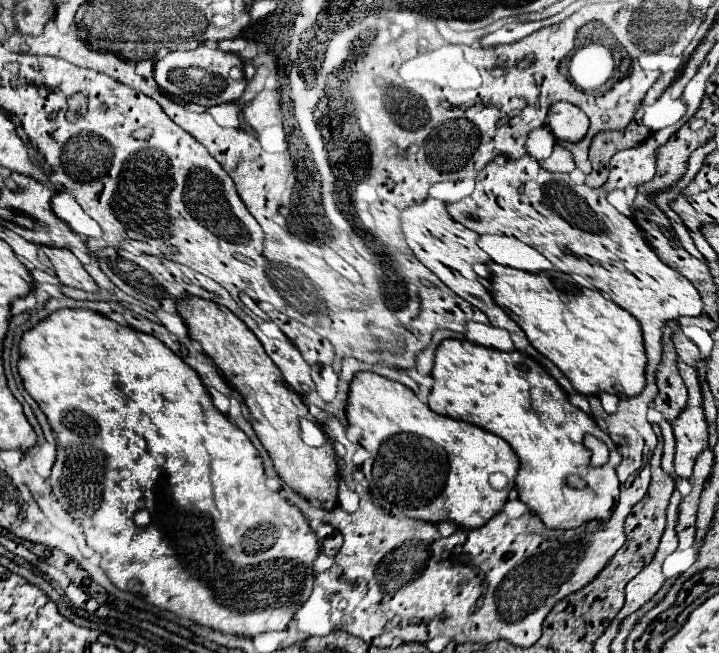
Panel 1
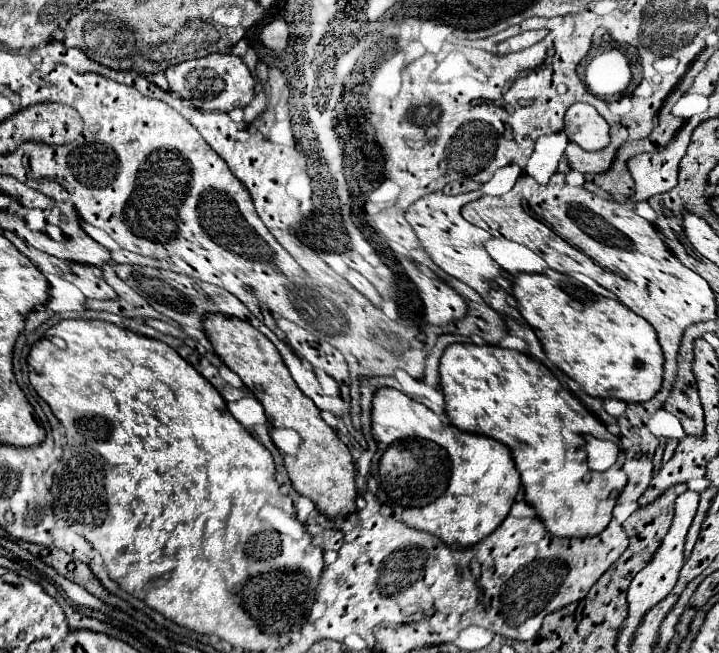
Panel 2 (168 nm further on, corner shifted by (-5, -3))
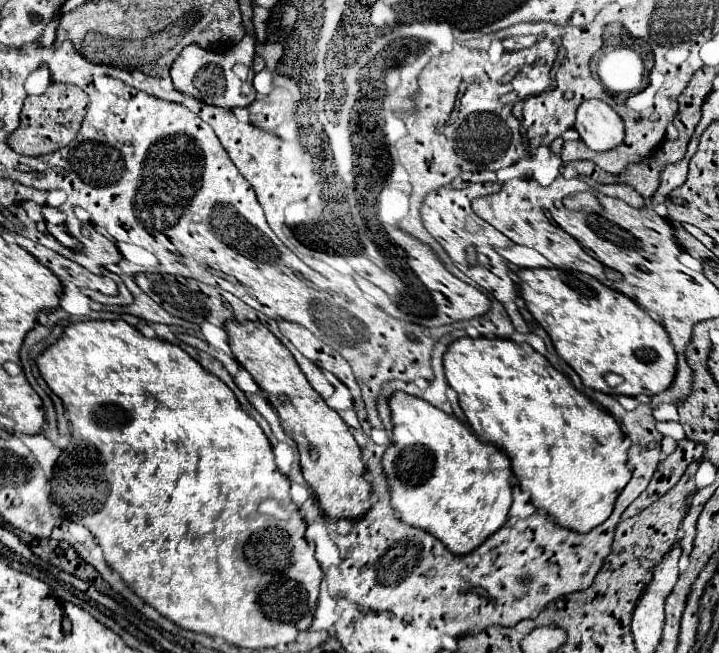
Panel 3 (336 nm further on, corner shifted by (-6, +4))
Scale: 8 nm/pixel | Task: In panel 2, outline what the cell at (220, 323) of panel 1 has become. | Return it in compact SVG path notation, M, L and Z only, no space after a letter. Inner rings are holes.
M209 313L203 319L203 329L221 361L241 377L245 387L263 405L271 427L293 429L301 435L299 453L295 457L283 453L283 463L295 491L309 497L327 519L335 519L339 513L343 517L355 513L357 487L353 457L337 433L321 419L315 403L295 385L275 345L253 325L221 313Z

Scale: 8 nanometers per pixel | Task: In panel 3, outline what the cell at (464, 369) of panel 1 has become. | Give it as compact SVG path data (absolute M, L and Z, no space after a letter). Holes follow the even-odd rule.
M460 338L460 340L454 340L450 346L448 346L448 352L444 354L444 368L446 368L446 378L448 378L448 384L456 390L458 394L458 402L460 402L460 408L466 416L466 420L470 422L472 430L488 444L494 444L496 448L500 448L508 460L510 460L510 466L512 466L512 472L520 484L520 488L524 492L530 492L530 502L538 508L538 510L544 510L548 512L548 516L568 528L568 530L574 530L574 532L590 532L592 528L600 526L612 512L614 508L614 502L618 498L618 494L624 490L624 486L628 484L630 480L630 470L626 466L628 462L628 442L626 442L626 434L622 432L620 424L616 422L616 418L606 412L604 408L596 406L584 392L580 392L562 372L558 372L542 354L538 354L532 346L528 344L516 344L512 340L502 340L502 338Z

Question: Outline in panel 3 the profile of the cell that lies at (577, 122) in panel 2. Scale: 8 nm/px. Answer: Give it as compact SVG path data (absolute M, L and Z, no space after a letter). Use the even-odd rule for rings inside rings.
M586 100L578 108L574 128L590 150L608 152L624 142L622 118L602 100Z

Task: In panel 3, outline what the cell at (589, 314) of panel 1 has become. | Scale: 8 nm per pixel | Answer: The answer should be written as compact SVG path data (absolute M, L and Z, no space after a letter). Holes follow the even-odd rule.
M558 268L518 270L518 278L520 278L520 296L526 300L530 314L548 332L558 356L578 372L578 376L582 378L586 388L610 394L610 386L604 382L604 376L608 372L614 372L624 378L620 392L614 390L614 394L654 396L654 394L660 394L670 388L670 384L674 382L674 376L676 376L678 358L676 358L674 346L670 344L668 332L664 330L662 324L654 322L646 310L642 310L638 304L634 304L628 296L604 286L596 278L590 278L580 272L558 270Z

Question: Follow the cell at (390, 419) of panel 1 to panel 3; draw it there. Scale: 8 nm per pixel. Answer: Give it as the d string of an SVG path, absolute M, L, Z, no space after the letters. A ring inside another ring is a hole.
M396 392L390 398L390 408L394 424L392 442L400 450L400 458L396 460L396 476L388 478L392 488L392 508L400 514L402 522L430 532L452 554L470 554L506 522L506 514L512 504L510 460L496 446L480 442L454 416L440 412L426 400L408 396L406 392Z

